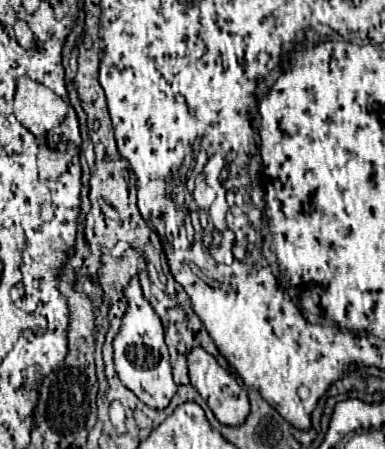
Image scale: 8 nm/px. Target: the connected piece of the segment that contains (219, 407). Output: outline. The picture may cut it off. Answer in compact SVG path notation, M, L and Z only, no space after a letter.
M200 346L192 348L188 352L188 372L190 372L192 386L200 392L200 396L210 406L210 410L214 412L214 416L218 418L218 422L222 422L226 426L240 426L246 420L246 416L250 414L250 402L248 402L246 390L240 388L240 384L236 382L236 378L228 370L224 370L216 362L216 358L212 354L208 354Z

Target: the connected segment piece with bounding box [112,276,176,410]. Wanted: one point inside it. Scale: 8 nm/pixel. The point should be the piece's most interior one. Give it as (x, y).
(141, 359)

